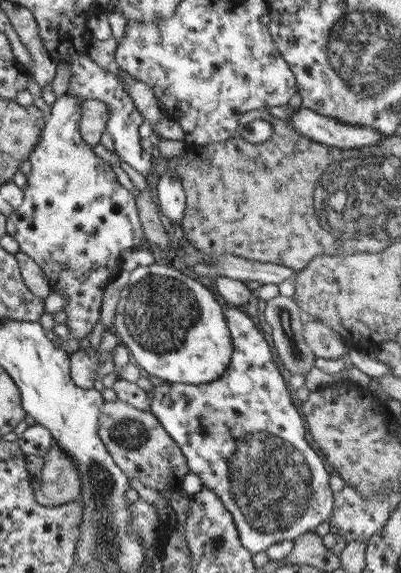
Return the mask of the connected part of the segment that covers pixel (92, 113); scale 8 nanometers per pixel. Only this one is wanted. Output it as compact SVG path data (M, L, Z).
M98 99L84 100L80 102L80 120L78 131L81 139L92 147L100 142L100 136L106 129L108 109Z

